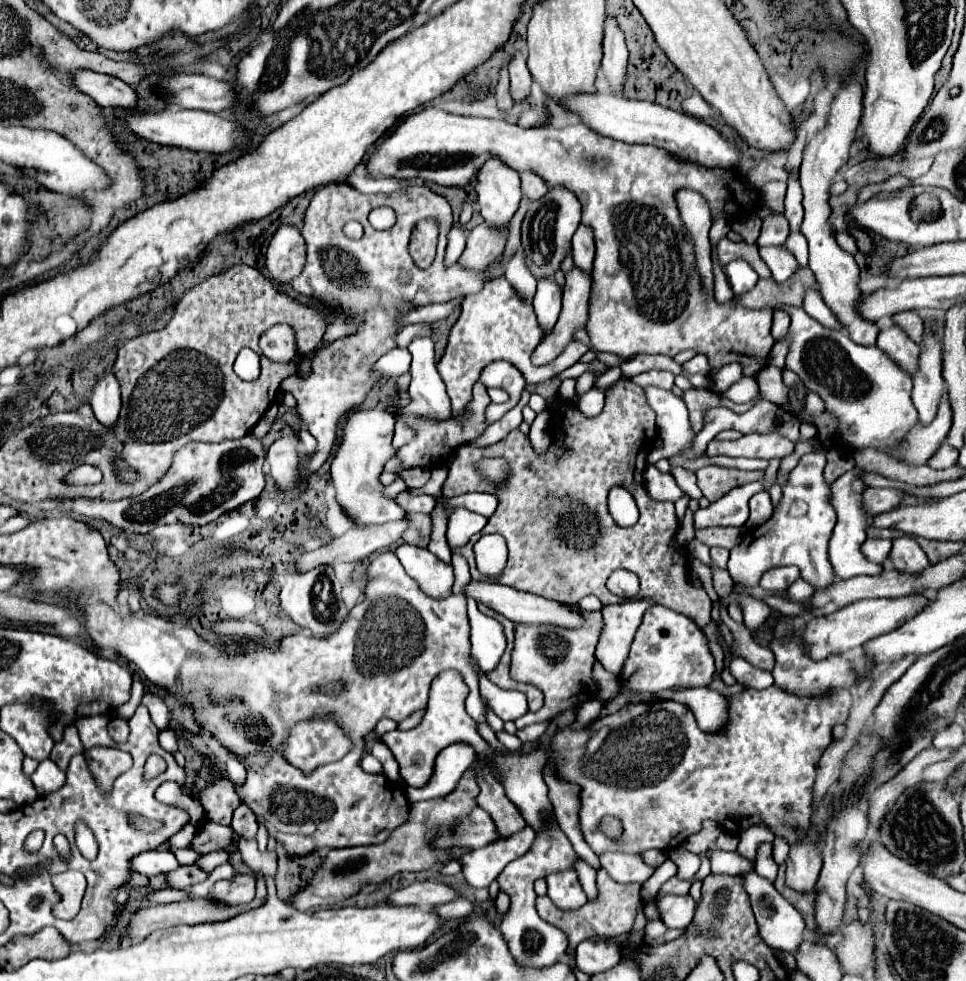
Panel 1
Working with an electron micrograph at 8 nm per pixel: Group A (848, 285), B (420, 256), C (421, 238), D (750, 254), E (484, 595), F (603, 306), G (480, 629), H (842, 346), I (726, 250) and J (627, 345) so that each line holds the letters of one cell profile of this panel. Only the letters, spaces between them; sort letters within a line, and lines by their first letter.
A
B C
D I
E
F J
G
H

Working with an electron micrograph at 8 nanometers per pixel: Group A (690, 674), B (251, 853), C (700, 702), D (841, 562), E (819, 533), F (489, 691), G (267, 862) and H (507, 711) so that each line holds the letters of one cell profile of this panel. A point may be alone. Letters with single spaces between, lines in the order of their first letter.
A
B G
C
D
E
F H

